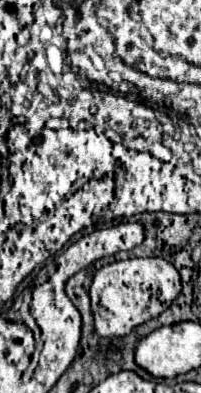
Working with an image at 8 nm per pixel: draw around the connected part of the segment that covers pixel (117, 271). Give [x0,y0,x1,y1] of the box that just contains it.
[89,258,181,336]

